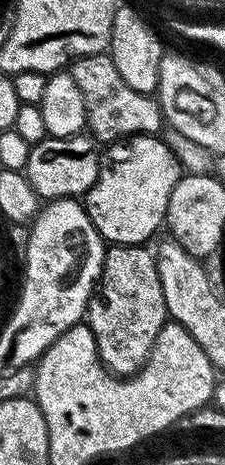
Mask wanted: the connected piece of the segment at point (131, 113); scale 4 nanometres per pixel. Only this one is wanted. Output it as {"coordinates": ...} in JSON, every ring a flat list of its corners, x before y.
{"coordinates":[[102,53,76,59,71,64,71,73,79,85,79,91,83,93,88,134,98,144,113,143,116,139,125,141,135,135,155,135,162,130,161,104,153,95,144,95,139,93,139,89,131,89,131,85,127,85,127,81,123,81,119,74,119,69,115,69,112,55]]}

